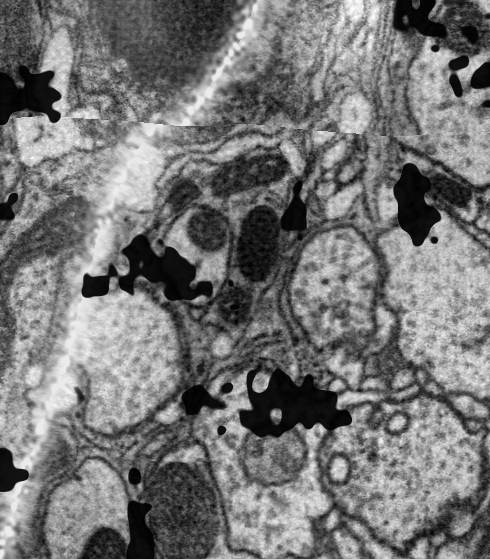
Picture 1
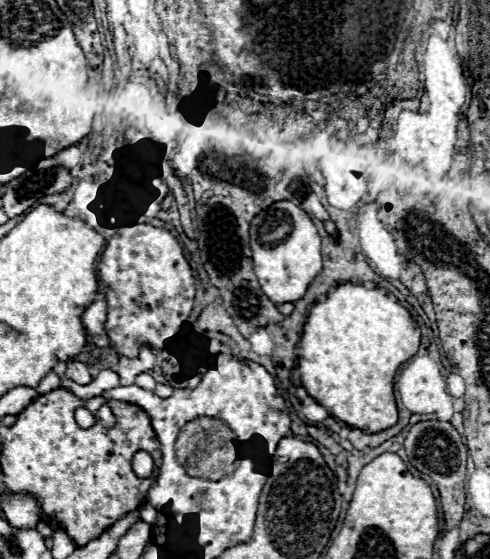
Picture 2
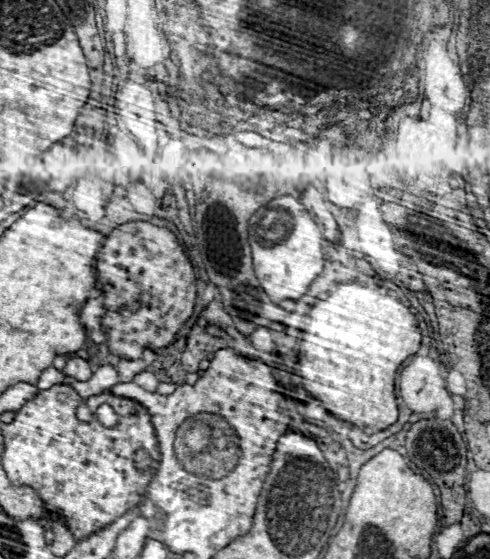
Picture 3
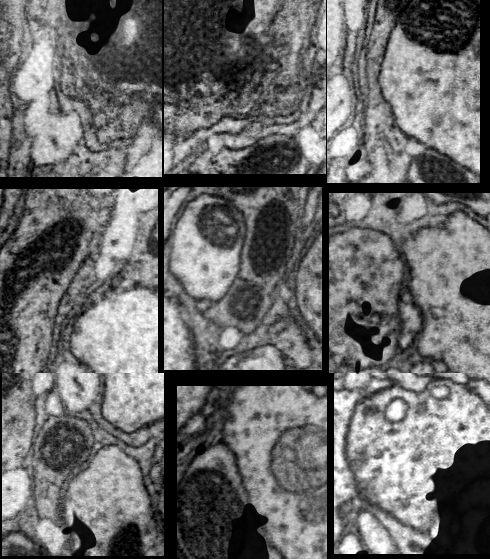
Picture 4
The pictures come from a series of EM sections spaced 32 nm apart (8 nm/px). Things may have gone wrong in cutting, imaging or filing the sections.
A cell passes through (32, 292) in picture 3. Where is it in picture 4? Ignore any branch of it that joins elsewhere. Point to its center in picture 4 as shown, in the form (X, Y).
(479, 313)

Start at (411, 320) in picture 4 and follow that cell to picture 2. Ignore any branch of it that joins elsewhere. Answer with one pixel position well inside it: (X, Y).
(95, 317)

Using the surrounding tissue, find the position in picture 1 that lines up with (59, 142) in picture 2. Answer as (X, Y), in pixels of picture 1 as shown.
(422, 146)

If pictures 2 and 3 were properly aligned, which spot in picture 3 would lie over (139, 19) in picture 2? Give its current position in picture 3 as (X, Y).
(140, 22)

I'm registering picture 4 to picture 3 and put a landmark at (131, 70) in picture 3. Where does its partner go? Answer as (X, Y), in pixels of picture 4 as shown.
(339, 66)

